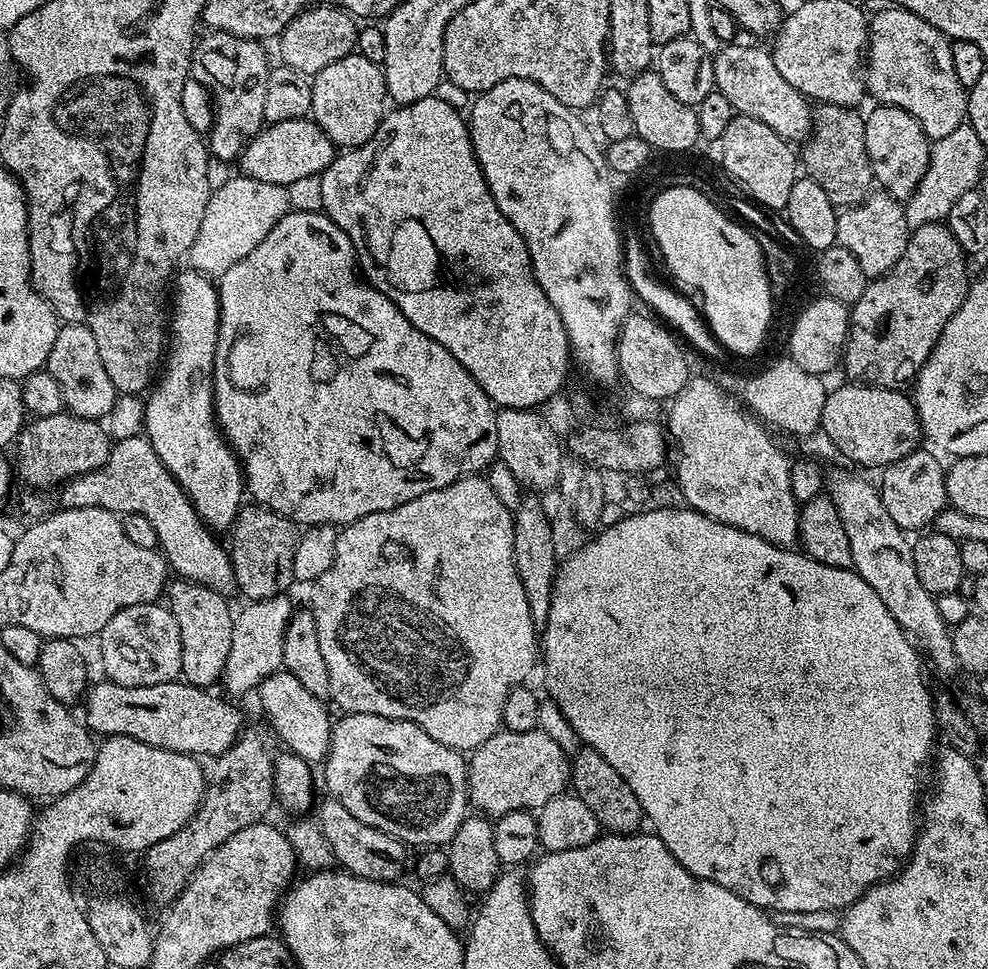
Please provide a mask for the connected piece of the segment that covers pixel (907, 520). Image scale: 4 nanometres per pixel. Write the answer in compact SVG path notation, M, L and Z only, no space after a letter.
M917 450L898 458L883 469L884 477L880 482L878 481L879 493L887 513L898 527L908 534L927 529L935 521L938 513L949 507L946 482L944 481L945 465L943 463L940 465L938 458L940 456L935 451L929 451Z

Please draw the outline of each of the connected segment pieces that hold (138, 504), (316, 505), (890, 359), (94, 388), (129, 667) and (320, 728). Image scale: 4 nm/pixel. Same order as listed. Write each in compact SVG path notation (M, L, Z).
M141 434L125 440L116 440L112 445L112 453L100 468L95 468L94 471L81 476L73 476L59 489L59 492L60 508L105 508L117 514L132 513L145 517L154 526L159 551L168 561L169 569L177 577L192 580L195 584L201 584L210 590L225 594L231 593L230 590L233 591L236 588L229 549L225 545L223 548L216 541L217 533L204 523L204 520L194 510L190 498L182 490L180 483L172 477L170 470L166 470L166 466L162 466L147 436Z
M289 210L280 219L278 226L274 226L274 230L270 230L270 234L266 234L266 238L262 238L262 242L258 242L258 246L254 246L254 250L250 250L250 254L246 254L246 258L234 262L234 266L230 266L230 270L226 270L226 274L222 274L218 278L218 291L220 293L220 321L216 331L216 349L212 355L212 406L216 409L216 422L220 431L224 433L228 447L236 453L236 457L240 460L247 495L255 503L263 504L265 508L282 514L297 526L313 524L343 526L354 523L358 518L366 518L366 514L394 510L422 494L430 494L430 490L442 490L442 486L450 486L455 480L461 480L464 476L483 473L497 459L498 435L495 426L497 409L491 398L485 394L482 386L478 386L478 382L474 382L474 378L464 369L462 362L458 362L454 358L454 354L450 354L450 350L446 350L446 346L442 346L438 342L434 342L434 338L422 334L422 330L418 330L418 326L410 323L402 314L402 310L398 310L398 306L394 306L394 302L390 302L390 298L386 298L386 294L382 294L362 278L358 271L356 254L352 250L350 238L329 216L325 216L323 211L297 212Z
M947 223L911 229L906 254L888 273L873 279L862 298L851 305L848 342L842 357L849 381L897 390L913 383L943 328L962 306L964 281L970 277L964 260L966 253Z
M61 323L57 327L46 371L54 378L54 382L58 382L62 390L64 408L74 416L81 416L83 420L103 421L116 405L116 387L110 382L110 374L106 374L106 366L102 366L98 342L94 342L94 334L86 330L86 326Z
M163 603L130 606L98 633L100 660L104 663L103 675L114 684L130 686L154 686L170 682L180 676L182 666L182 638L178 622L174 622L171 611Z
M283 670L270 674L260 683L259 696L260 708L264 711L265 718L272 723L273 730L280 735L283 747L307 760L309 765L319 765L328 755L334 723L333 717L328 717L328 712L324 709L325 701L310 694L310 690L306 690L306 686L302 686L294 674Z

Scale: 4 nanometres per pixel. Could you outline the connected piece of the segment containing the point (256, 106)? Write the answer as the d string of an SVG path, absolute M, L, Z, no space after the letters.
M209 31L207 35L208 37L205 40L203 37L194 49L190 76L212 95L212 129L206 134L209 153L215 159L217 156L220 160L235 161L244 151L244 147L260 133L261 128L265 127L264 103L270 63L268 64L268 56L264 53L265 45L259 40L238 38L225 32Z

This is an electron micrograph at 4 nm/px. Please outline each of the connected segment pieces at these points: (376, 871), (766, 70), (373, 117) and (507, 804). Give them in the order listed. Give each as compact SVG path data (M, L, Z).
M325 798L321 802L318 823L322 834L330 842L335 863L343 871L352 872L355 876L361 876L367 880L396 882L403 877L400 875L404 872L404 863L408 860L409 852L403 840L395 840L382 830L358 822L358 818L354 818L354 814L350 814L350 810L342 806L342 802L331 798Z
M730 42L723 45L713 57L715 89L729 100L730 106L734 106L739 115L766 122L766 126L770 126L770 130L777 132L783 140L803 141L812 131L814 112L811 107L808 109L810 100L792 88L780 75L766 48L740 43Z
M353 54L346 58L338 58L338 62L330 62L326 70L311 77L312 111L311 119L316 121L335 144L337 149L347 150L362 146L378 130L380 121L386 115L386 97L388 91L384 85L384 69L369 58Z
M540 727L534 730L526 730L525 732L510 732L501 730L495 732L490 738L486 738L486 742L482 742L482 746L473 748L470 755L467 757L468 765L468 802L469 805L477 813L483 814L489 818L497 816L505 816L511 812L522 812L525 810L538 810L546 802L550 802L554 797L561 795L569 787L570 784L570 756L569 753L562 750L562 746L558 746L558 742L554 742L554 738L550 738L550 734L546 734Z

